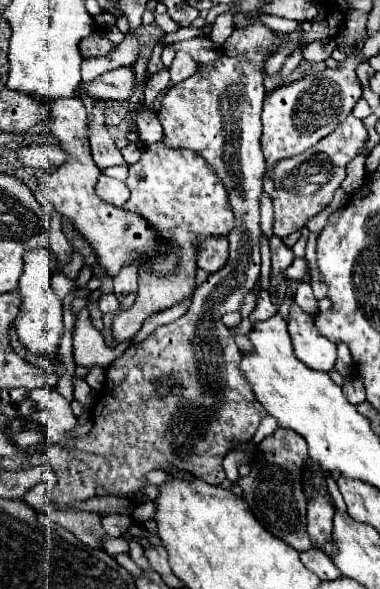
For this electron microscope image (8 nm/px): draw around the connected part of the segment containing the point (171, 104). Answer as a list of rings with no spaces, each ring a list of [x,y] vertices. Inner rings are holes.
[[[222,56],[214,62],[214,66],[202,70],[202,72],[196,72],[192,78],[180,82],[180,84],[174,84],[164,96],[162,96],[162,106],[158,110],[158,120],[164,128],[164,142],[166,146],[174,146],[174,148],[190,148],[190,150],[198,150],[204,154],[206,162],[216,170],[216,174],[222,178],[228,194],[230,194],[230,204],[234,208],[234,216],[236,216],[236,222],[234,222],[234,230],[230,232],[228,240],[230,240],[230,258],[226,262],[226,266],[222,270],[218,270],[216,274],[208,276],[206,282],[202,282],[196,292],[194,292],[194,298],[192,298],[192,304],[188,308],[188,312],[178,318],[176,322],[172,324],[166,324],[166,326],[160,326],[156,328],[146,340],[138,342],[138,344],[132,344],[120,358],[116,358],[108,370],[106,370],[106,388],[102,392],[102,396],[98,398],[96,406],[94,406],[94,412],[92,412],[92,420],[94,420],[94,426],[92,430],[86,434],[86,436],[80,436],[80,438],[70,438],[70,442],[62,442],[62,444],[50,444],[50,448],[46,450],[44,454],[44,460],[52,466],[52,470],[56,472],[58,476],[58,484],[54,490],[50,490],[50,500],[60,504],[62,510],[66,510],[62,504],[72,504],[72,502],[82,502],[82,500],[88,500],[88,498],[94,498],[94,496],[122,496],[122,498],[128,498],[128,500],[136,500],[136,492],[146,486],[146,474],[150,470],[162,470],[166,466],[174,466],[182,472],[190,472],[210,484],[220,484],[226,474],[224,474],[224,468],[222,468],[222,460],[224,456],[230,452],[232,444],[236,442],[244,442],[244,440],[250,440],[260,424],[260,420],[266,416],[266,410],[262,408],[262,404],[258,404],[258,400],[254,398],[250,386],[244,382],[240,370],[238,370],[238,362],[242,358],[230,330],[224,326],[222,322],[222,314],[226,312],[238,312],[240,310],[240,304],[246,296],[248,290],[254,288],[254,284],[258,282],[260,278],[260,244],[258,244],[258,238],[260,238],[260,204],[258,204],[258,198],[262,194],[262,174],[264,174],[264,158],[262,158],[262,150],[260,150],[260,136],[262,136],[262,120],[260,120],[260,114],[262,114],[262,102],[264,102],[264,96],[266,96],[266,88],[264,88],[264,74],[262,74],[262,66],[254,60],[246,60],[246,58],[230,58],[230,56]],[[160,378],[174,378],[176,380],[176,388],[170,390],[168,394],[160,394],[158,392],[158,380]]]

